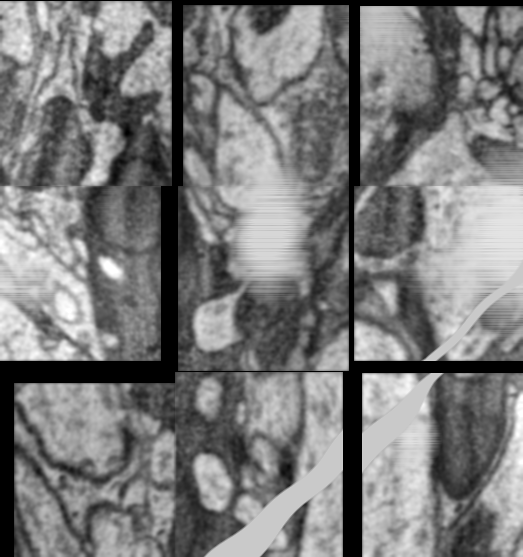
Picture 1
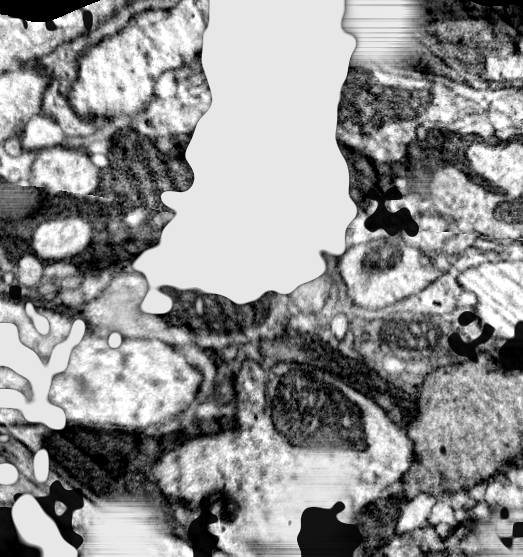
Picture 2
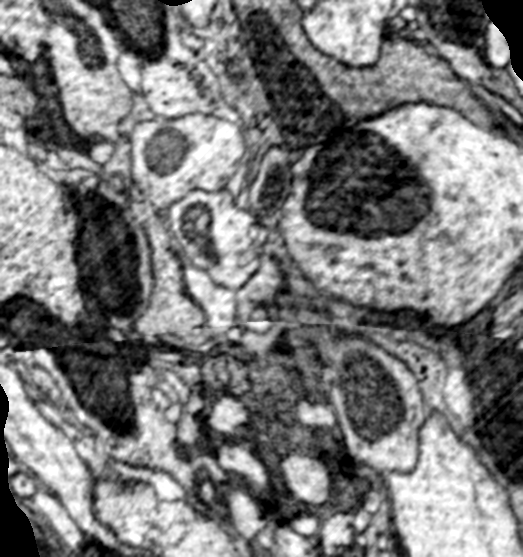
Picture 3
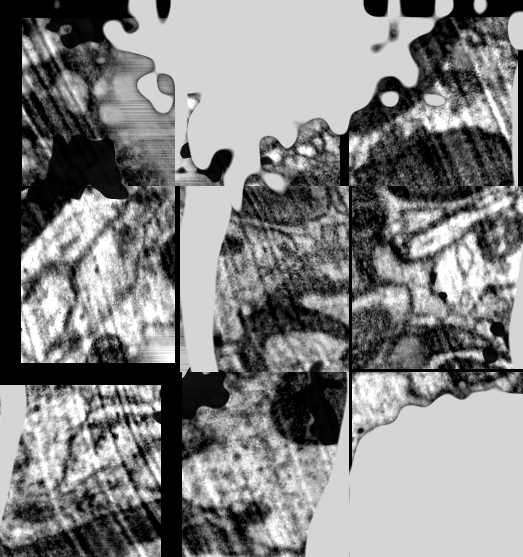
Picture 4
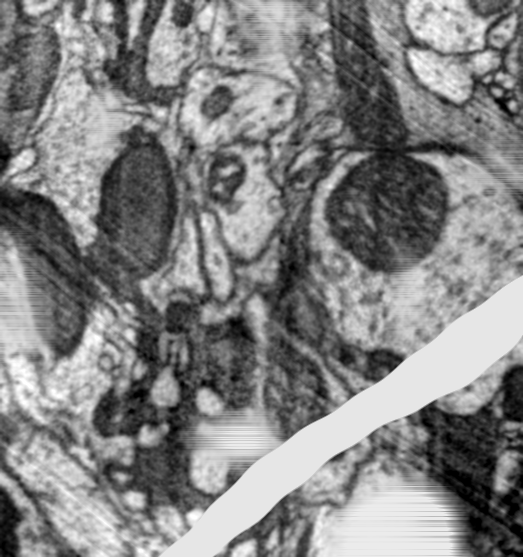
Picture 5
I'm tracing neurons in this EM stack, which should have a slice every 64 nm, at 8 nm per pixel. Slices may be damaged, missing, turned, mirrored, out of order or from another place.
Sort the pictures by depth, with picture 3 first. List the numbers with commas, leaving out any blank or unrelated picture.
3, 5, 4, 2, 1

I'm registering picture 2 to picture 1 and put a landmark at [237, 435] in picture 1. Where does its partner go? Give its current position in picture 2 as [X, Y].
[110, 265]

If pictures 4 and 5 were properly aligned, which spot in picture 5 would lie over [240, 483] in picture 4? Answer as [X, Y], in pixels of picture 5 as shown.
[445, 311]

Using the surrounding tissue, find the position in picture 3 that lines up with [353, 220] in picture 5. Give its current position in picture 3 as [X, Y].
[332, 213]

